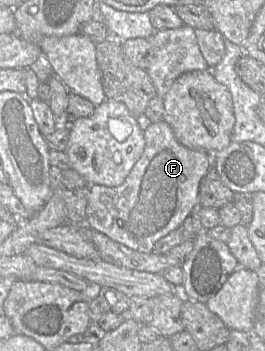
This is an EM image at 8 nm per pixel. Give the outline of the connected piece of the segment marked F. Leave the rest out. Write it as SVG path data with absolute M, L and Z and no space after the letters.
M165 121L150 124L143 131L145 149L130 170L125 181L117 187L90 185L86 208L86 226L95 229L128 248L152 253L155 243L182 225L196 205L202 178L212 168L212 155L204 150L189 149L180 144Z

